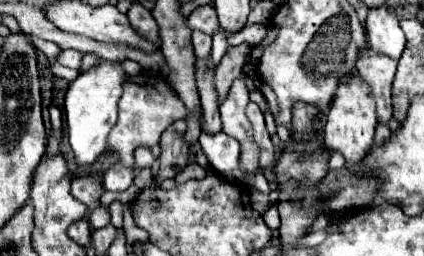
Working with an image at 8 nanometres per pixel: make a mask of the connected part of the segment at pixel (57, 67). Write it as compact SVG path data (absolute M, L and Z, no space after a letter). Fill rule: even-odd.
M56 59L50 62L50 69L54 76L58 78L63 78L69 82L75 80L75 78L77 78L77 76L79 75L78 70L62 66L57 62Z

